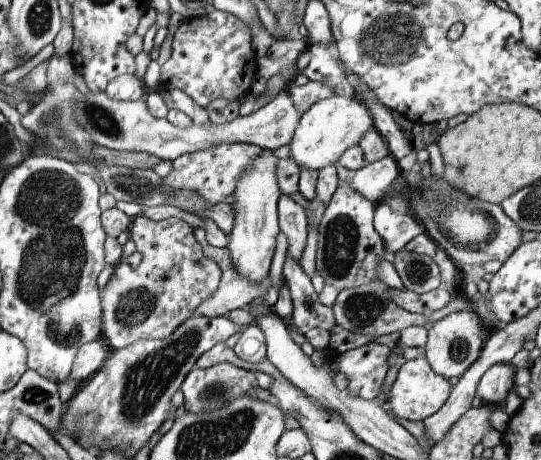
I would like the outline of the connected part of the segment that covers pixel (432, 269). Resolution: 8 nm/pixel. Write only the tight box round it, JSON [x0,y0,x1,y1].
[391,249,442,295]

